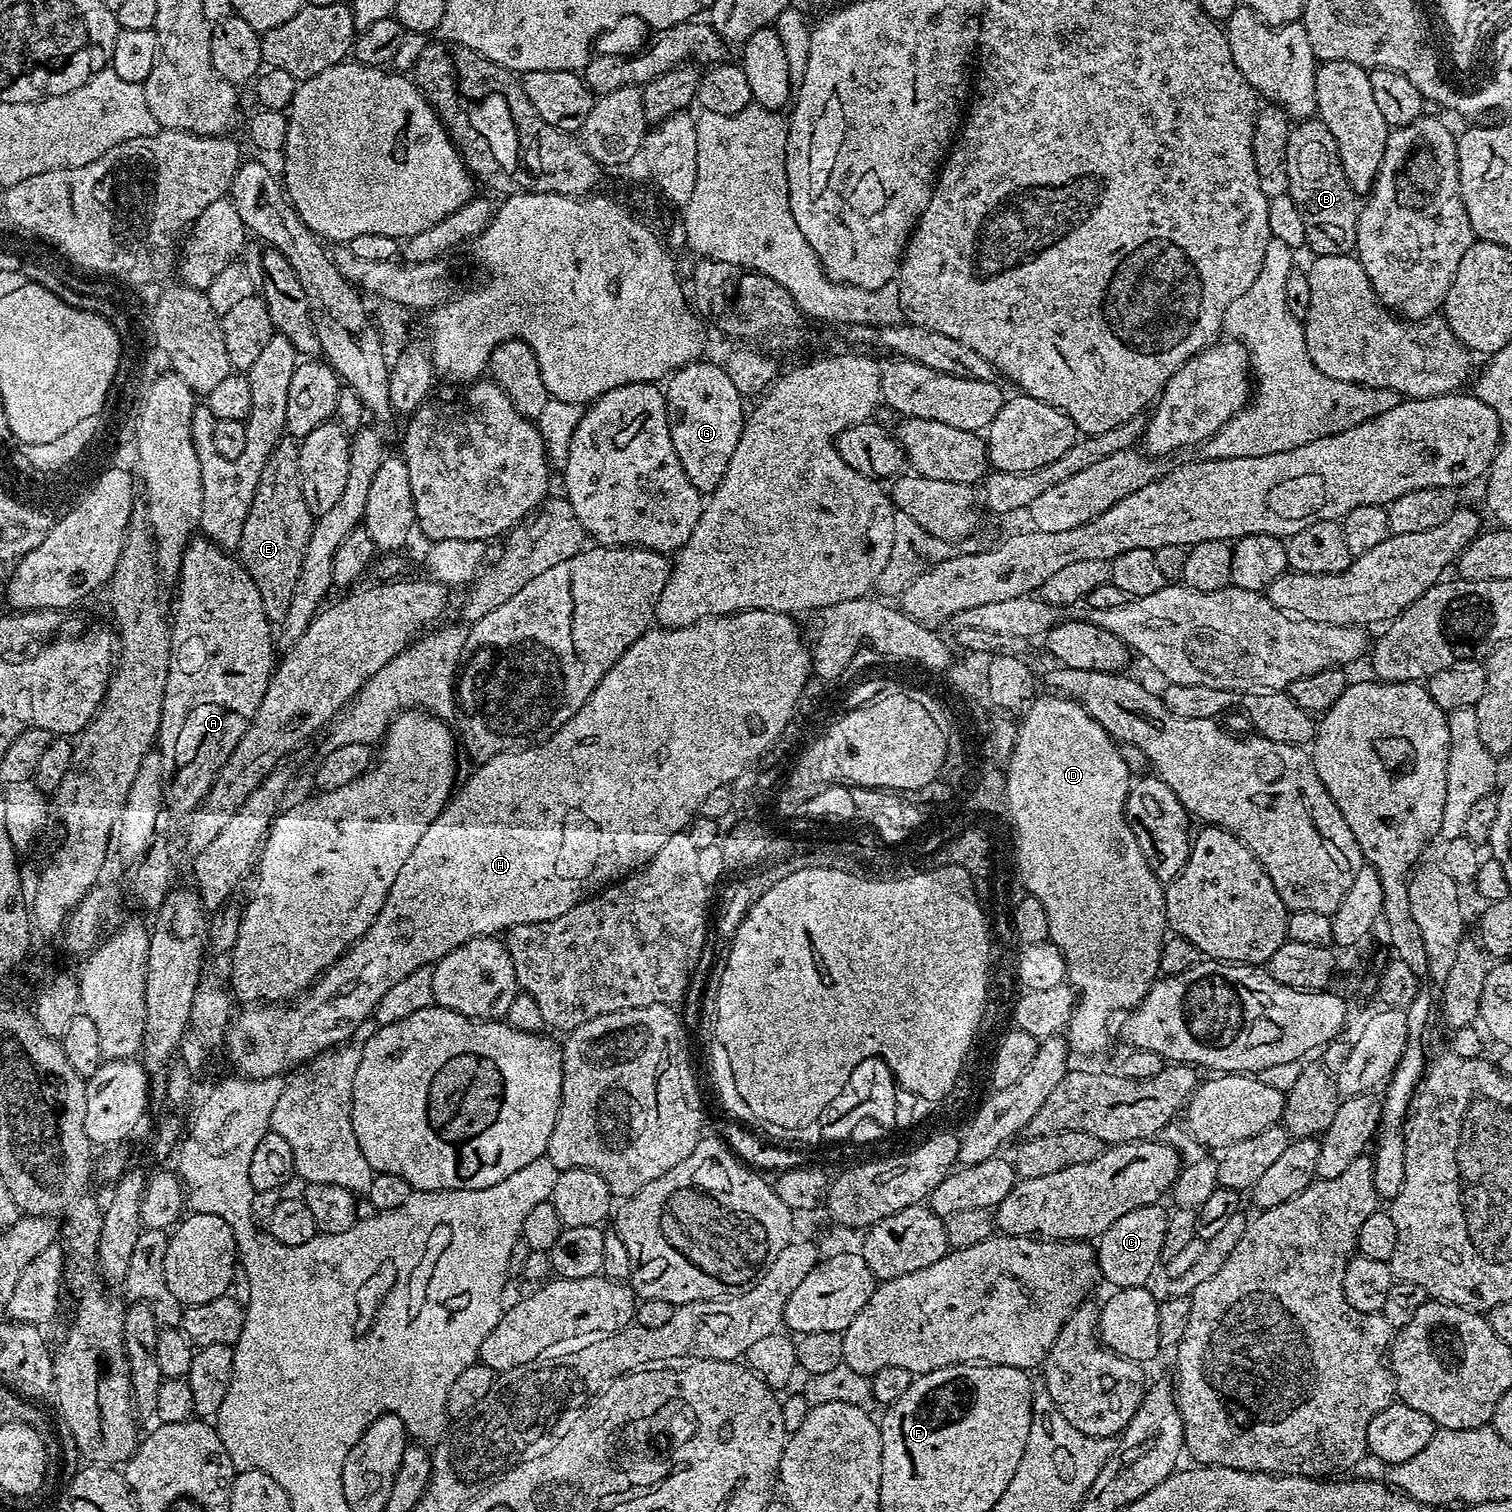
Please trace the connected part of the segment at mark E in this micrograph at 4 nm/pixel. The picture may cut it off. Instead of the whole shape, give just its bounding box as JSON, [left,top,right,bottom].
[238,438,314,622]

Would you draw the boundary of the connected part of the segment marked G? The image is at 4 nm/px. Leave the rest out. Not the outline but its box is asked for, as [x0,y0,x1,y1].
[663,358,746,494]

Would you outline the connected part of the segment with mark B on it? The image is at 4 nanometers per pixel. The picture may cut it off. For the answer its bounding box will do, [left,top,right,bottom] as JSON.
[1282,118,1358,256]

